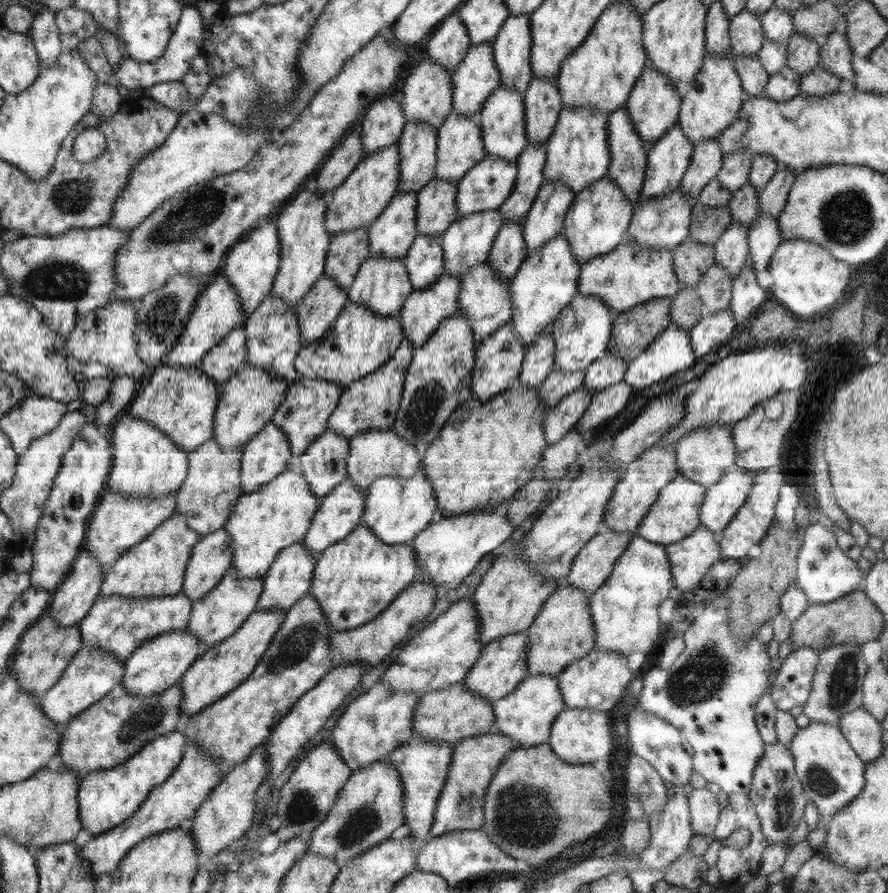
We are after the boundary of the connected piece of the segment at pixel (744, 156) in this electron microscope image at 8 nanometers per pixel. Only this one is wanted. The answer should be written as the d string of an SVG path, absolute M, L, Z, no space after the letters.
M738 151L724 155L722 168L717 174L718 182L725 186L726 190L736 192L749 179L751 158L754 154L750 151Z

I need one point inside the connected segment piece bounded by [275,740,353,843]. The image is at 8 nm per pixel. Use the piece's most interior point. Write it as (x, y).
(304, 801)

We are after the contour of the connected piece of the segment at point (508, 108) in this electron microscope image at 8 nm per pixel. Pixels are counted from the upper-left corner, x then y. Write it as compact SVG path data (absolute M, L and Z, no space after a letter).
M500 86L487 98L481 112L477 115L477 119L480 128L482 128L484 149L486 149L488 156L505 158L510 162L517 160L528 142L524 113L523 92L515 90L515 88L508 90Z

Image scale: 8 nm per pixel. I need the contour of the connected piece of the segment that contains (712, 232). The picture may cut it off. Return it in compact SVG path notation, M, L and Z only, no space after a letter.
M700 202L692 206L689 237L699 244L714 244L733 222L727 205L703 206Z

